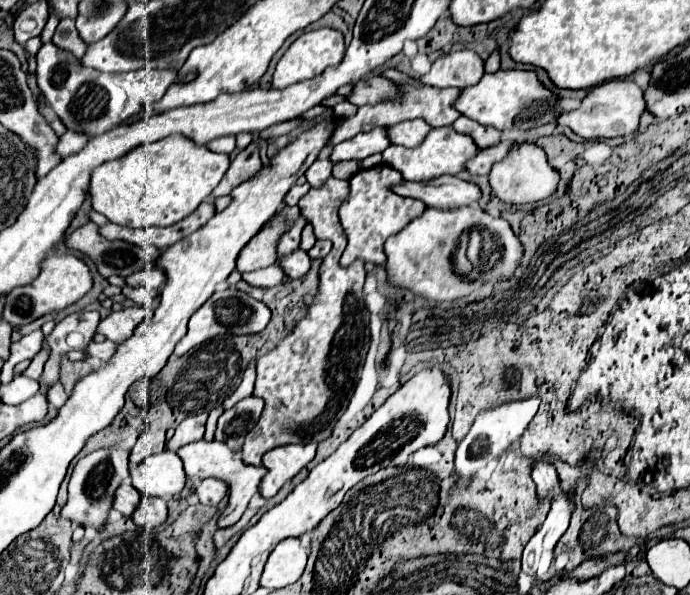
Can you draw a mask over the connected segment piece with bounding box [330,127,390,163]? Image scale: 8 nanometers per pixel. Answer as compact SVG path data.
M376 127L364 135L356 135L354 139L348 139L340 145L336 145L330 153L330 161L338 163L338 161L362 161L374 153L382 153L388 147L388 137L386 137L386 129L384 127Z

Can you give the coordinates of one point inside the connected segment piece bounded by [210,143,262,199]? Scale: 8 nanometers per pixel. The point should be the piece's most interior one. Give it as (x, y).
(248, 163)

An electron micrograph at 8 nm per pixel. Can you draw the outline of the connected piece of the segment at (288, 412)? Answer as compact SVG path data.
M330 177L322 187L318 189L310 189L300 201L300 213L312 223L314 233L318 239L330 239L332 251L324 257L322 267L318 271L318 293L314 297L314 301L308 305L306 317L302 317L296 327L292 329L292 333L288 333L288 337L284 337L280 341L280 345L276 345L276 349L272 349L270 353L262 355L258 359L258 379L256 379L256 387L254 387L254 395L264 399L264 411L260 421L256 423L256 427L246 435L244 445L242 445L242 461L244 465L254 465L258 467L262 461L262 455L274 447L280 445L288 445L288 443L308 443L308 441L324 441L332 435L334 425L338 421L338 417L346 411L348 401L354 393L354 387L360 379L362 367L364 367L364 359L370 347L370 327L368 327L368 319L370 313L364 305L364 263L352 263L348 267L340 265L340 257L346 249L348 239L344 237L340 219L338 219L338 207L344 201L344 197L348 195L348 181L340 181L336 177Z

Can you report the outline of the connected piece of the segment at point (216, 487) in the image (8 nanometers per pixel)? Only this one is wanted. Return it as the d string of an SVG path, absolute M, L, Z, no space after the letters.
M204 479L196 487L196 497L202 505L218 505L226 495L226 483L220 479Z

